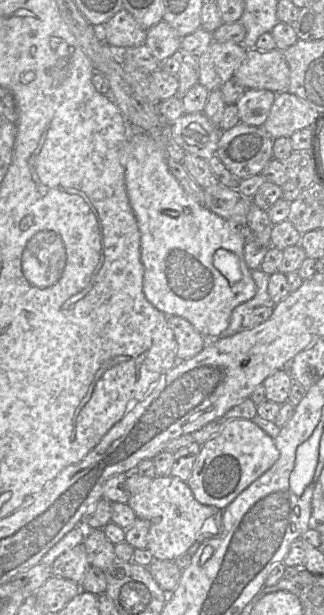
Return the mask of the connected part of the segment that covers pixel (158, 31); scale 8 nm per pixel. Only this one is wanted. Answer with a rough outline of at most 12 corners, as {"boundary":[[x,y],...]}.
{"boundary":[[164,20],[147,30],[146,46],[162,63],[181,48]]}

